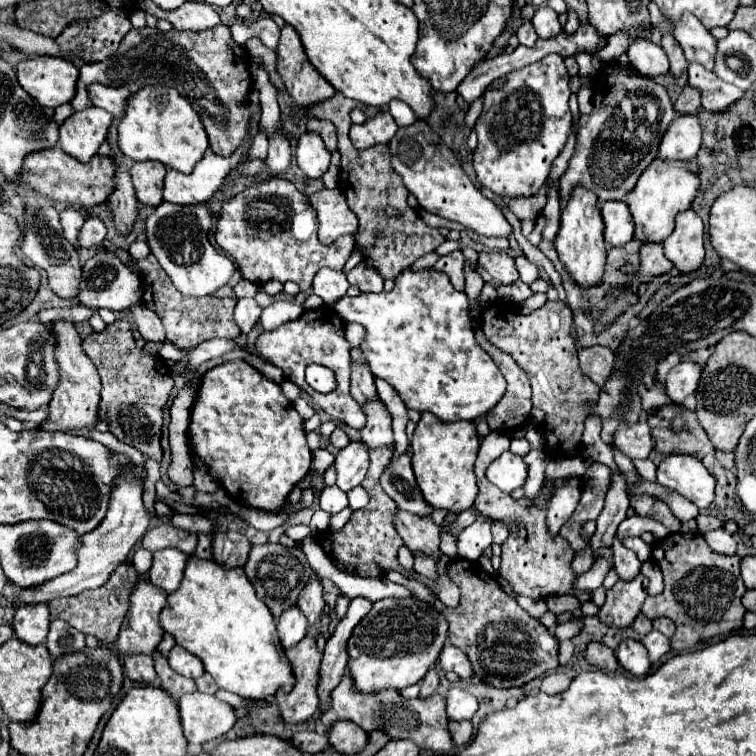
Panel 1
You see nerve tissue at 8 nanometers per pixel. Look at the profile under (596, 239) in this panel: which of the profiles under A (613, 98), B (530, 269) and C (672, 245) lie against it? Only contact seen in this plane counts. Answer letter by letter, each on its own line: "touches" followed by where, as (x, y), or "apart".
A: touches (582, 188)
B: apart
C: apart

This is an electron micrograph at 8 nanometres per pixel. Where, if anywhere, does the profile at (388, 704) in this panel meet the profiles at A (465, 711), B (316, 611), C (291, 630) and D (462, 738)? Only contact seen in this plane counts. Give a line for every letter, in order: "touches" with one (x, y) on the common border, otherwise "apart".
A: touches (445, 708)
B: apart
C: apart
D: touches (451, 735)

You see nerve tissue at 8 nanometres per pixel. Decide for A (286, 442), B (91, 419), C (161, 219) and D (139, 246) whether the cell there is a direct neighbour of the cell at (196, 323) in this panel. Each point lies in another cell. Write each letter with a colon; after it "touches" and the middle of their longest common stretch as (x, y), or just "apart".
A: apart
B: apart
C: touches (173, 282)
D: touches (136, 257)

